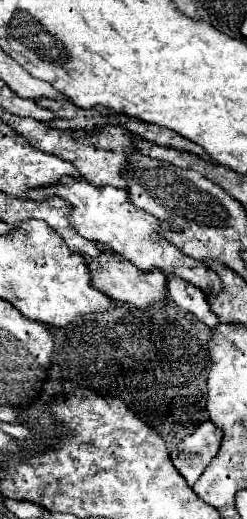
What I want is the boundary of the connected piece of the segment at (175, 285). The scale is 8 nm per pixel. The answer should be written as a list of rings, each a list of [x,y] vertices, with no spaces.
[[[167,274],[167,290],[169,290],[167,292],[169,298],[173,298],[177,306],[181,306],[181,308],[189,310],[191,314],[195,314],[209,328],[217,328],[219,326],[217,316],[209,310],[209,304],[205,302],[203,292],[199,288],[195,288],[193,284],[187,284],[179,276]]]

